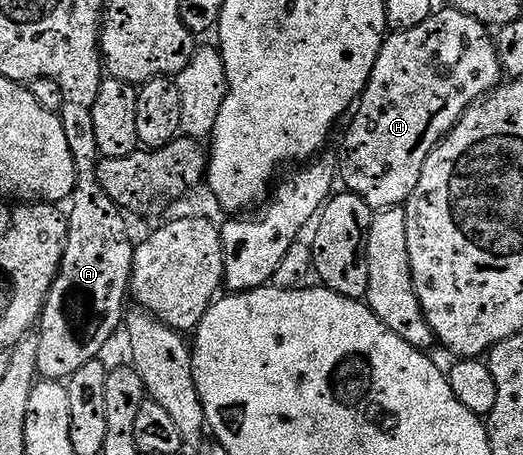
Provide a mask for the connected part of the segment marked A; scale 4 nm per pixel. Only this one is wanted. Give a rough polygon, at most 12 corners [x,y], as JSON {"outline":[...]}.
{"outline":[[69,143],[66,249],[39,320],[38,374],[67,381],[125,317],[135,257],[97,179]]}

